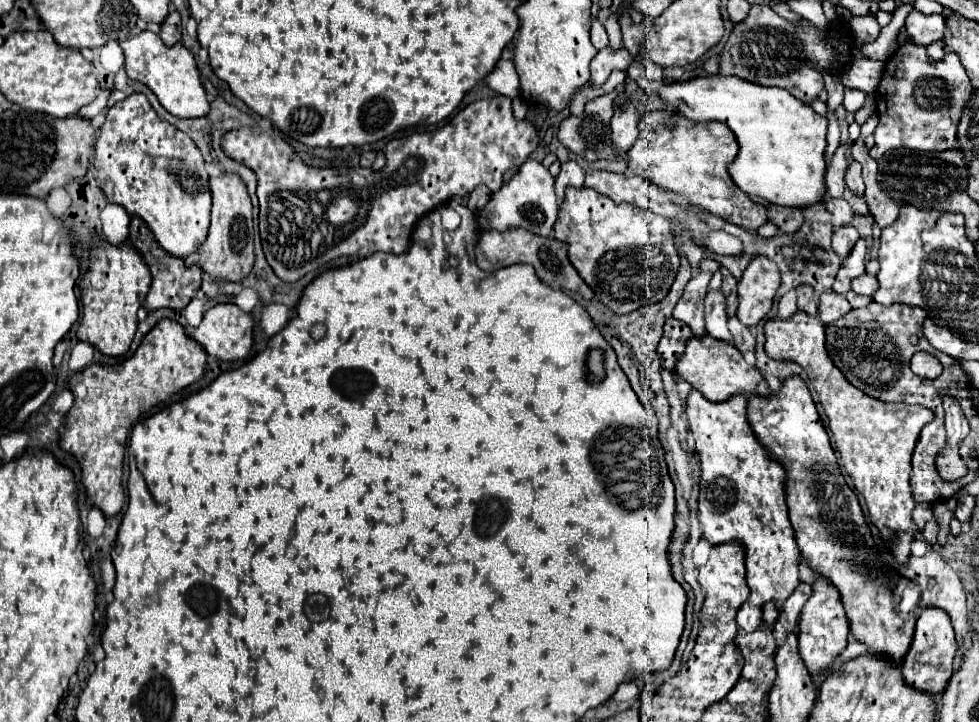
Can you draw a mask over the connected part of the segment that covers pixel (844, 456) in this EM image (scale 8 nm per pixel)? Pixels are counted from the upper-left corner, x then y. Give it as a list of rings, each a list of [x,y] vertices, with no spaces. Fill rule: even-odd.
[[[796,311],[788,319],[774,317],[766,321],[764,335],[764,347],[772,359],[792,359],[804,367],[820,397],[815,402],[816,407],[836,451],[838,465],[844,465],[854,487],[866,499],[870,519],[880,529],[886,547],[900,563],[906,563],[910,555],[910,541],[918,531],[912,521],[914,499],[908,483],[910,457],[922,427],[934,419],[934,413],[920,405],[886,403],[858,391],[828,357],[826,325],[818,317],[804,311]],[[884,527],[892,531],[884,531]]]

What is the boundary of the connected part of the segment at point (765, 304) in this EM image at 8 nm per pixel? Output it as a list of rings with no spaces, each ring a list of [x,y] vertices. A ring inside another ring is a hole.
[[[764,257],[752,259],[752,263],[746,267],[738,283],[740,305],[736,317],[744,325],[754,327],[770,311],[778,287],[780,287],[778,267]]]

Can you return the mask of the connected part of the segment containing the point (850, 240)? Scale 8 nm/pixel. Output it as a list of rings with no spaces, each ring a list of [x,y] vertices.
[[[844,225],[844,227],[836,227],[834,235],[832,235],[832,249],[844,259],[844,255],[848,251],[852,251],[852,247],[856,245],[856,241],[860,239],[858,231],[852,225]]]

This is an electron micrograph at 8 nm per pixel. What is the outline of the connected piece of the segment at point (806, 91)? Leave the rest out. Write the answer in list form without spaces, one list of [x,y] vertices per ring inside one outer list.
[[[752,5],[748,17],[734,25],[734,31],[724,45],[720,73],[738,75],[758,85],[782,87],[806,105],[812,105],[824,89],[824,75],[810,67],[810,61],[828,71],[840,71],[842,65],[852,61],[852,37],[844,35],[844,23],[840,17],[830,21],[826,31],[830,35],[822,35],[822,31],[804,17],[798,23],[790,23],[788,19],[780,19],[780,15],[768,5]]]

